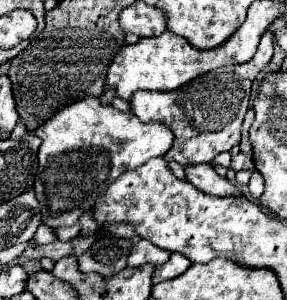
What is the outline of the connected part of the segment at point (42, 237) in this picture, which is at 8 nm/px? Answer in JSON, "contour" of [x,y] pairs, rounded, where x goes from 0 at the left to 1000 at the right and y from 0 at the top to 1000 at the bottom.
{"contour":[[[143,747],[118,783],[118,800],[125,817],[157,817],[202,803],[202,790],[181,760]]]}

